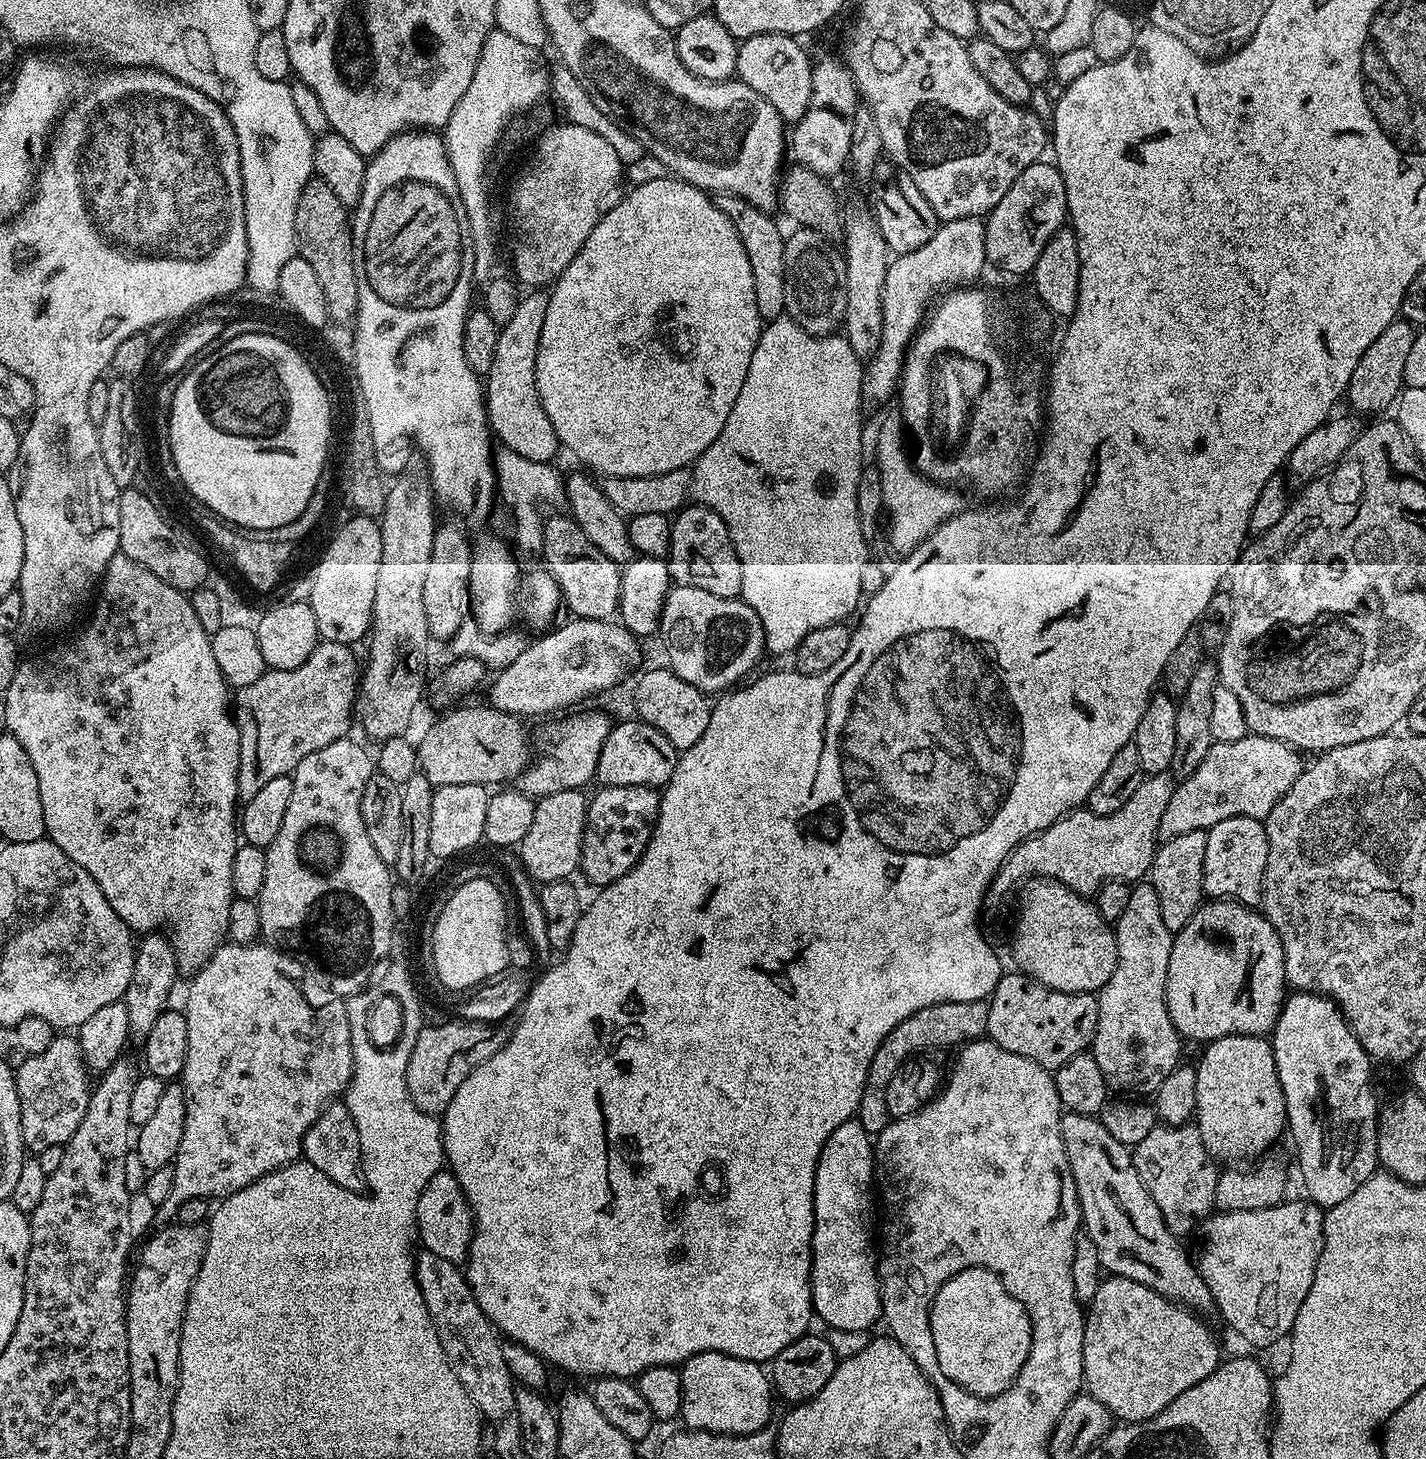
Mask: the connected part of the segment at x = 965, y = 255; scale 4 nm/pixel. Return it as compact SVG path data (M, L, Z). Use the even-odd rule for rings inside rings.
M975 216L943 221L937 227L934 238L926 242L926 246L921 246L918 250L910 250L910 254L896 256L889 263L886 282L882 286L882 336L878 342L878 350L873 356L867 357L863 365L864 377L860 399L867 407L869 404L870 407L876 408L879 404L886 403L891 396L893 399L897 395L900 377L904 374L904 358L908 355L908 346L920 331L920 325L929 315L937 297L949 290L959 290L977 283L976 279L979 278L980 271L986 268L988 258L984 246L984 226L985 221Z

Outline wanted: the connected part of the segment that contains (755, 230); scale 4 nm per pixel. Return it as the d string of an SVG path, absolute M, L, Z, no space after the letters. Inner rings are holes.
M721 195L719 206L734 222L734 230L738 230L738 238L742 238L742 246L746 246L746 258L750 258L750 274L754 274L754 299L758 302L758 314L761 321L776 320L785 315L786 282L784 281L784 241L785 233L771 220L769 213L763 208L756 208L737 196Z

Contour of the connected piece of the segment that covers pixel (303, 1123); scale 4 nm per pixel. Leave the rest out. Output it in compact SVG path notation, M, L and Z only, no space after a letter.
M225 942L219 950L200 967L199 972L191 977L192 985L188 988L188 1001L182 1005L188 1031L188 1045L186 1046L186 1066L183 1075L186 1079L186 1126L182 1130L182 1146L178 1146L176 1159L170 1167L174 1170L174 1186L166 1198L155 1209L157 1225L168 1226L176 1220L176 1211L186 1198L223 1198L250 1186L258 1178L270 1174L287 1164L295 1164L301 1159L304 1150L304 1135L310 1126L314 1126L321 1112L328 1107L333 1098L348 1091L348 1084L352 1080L352 1039L348 1017L343 1007L331 1012L328 1008L315 1008L304 997L302 989L296 985L296 980L280 965L281 953L275 947L264 942L254 944L234 944Z

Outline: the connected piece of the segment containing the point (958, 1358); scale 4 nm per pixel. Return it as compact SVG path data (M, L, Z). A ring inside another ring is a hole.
M967 1268L950 1277L935 1295L930 1322L939 1371L968 1392L984 1399L1003 1393L1016 1380L1017 1374L1025 1365L1026 1358L1029 1357L1032 1345L1032 1323L1029 1314L1025 1307L1002 1286L998 1276L985 1268Z

